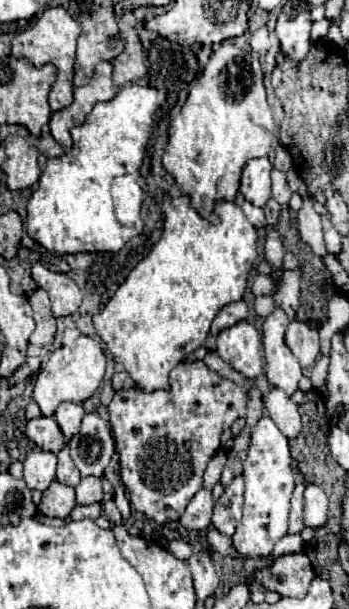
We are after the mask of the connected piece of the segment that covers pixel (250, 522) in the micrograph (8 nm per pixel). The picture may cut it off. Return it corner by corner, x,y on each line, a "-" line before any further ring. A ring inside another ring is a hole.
262,416
252,430
248,458
244,462
244,506
238,530
232,536
232,546
242,560
270,556
274,544
288,532
290,496
294,492
294,468
288,448
288,438
278,430
272,418

